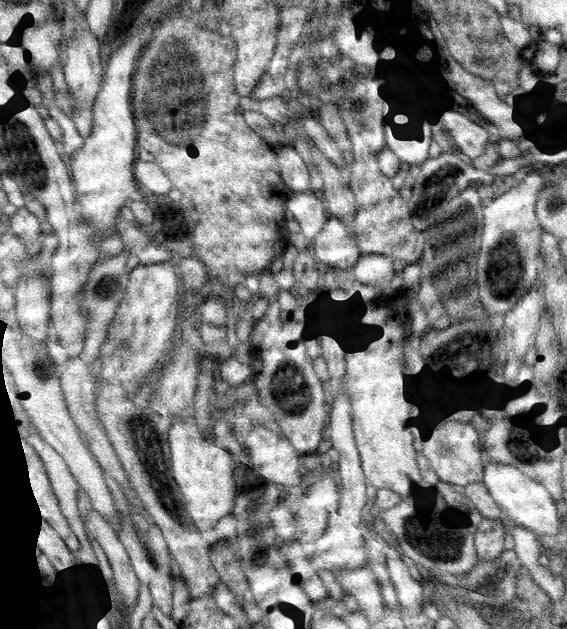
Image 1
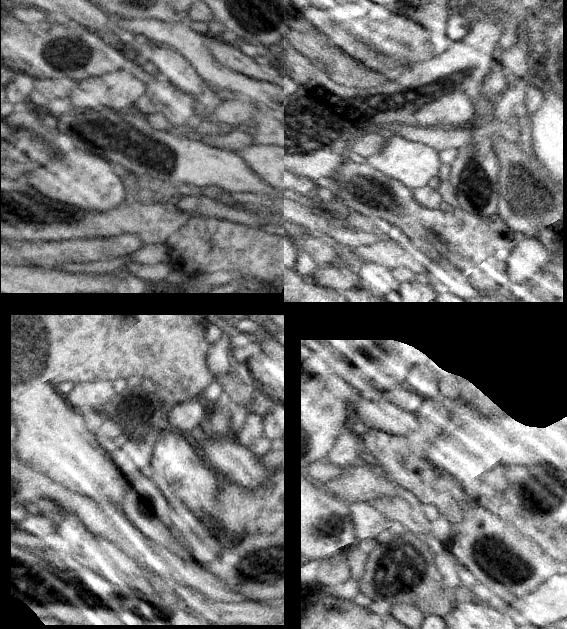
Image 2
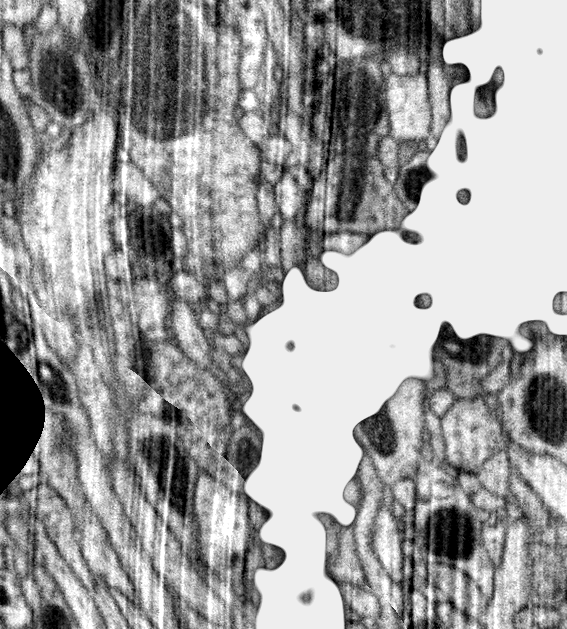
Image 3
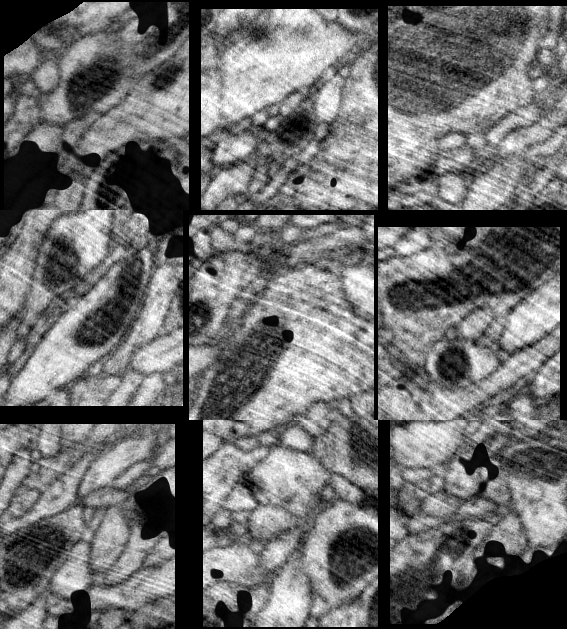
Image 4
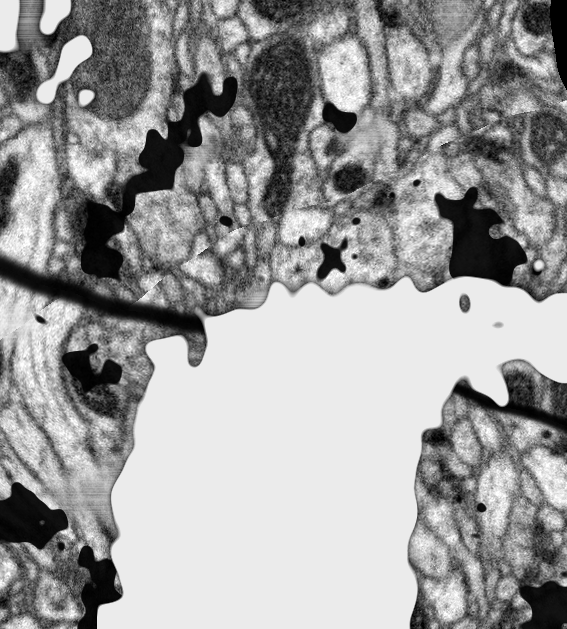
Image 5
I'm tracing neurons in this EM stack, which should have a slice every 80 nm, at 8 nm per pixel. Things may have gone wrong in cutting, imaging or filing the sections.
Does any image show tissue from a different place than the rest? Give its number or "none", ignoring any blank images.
none

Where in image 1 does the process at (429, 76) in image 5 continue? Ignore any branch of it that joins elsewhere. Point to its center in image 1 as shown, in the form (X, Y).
(470, 138)

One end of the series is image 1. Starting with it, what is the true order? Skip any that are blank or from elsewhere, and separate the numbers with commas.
1, 2, 3, 4, 5

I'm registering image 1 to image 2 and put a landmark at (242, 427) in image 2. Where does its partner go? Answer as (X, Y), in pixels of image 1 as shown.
(217, 340)

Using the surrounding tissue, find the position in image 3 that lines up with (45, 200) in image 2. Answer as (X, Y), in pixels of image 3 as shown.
(192, 493)

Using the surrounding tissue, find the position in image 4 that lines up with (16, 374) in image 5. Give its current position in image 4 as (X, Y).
(92, 122)

